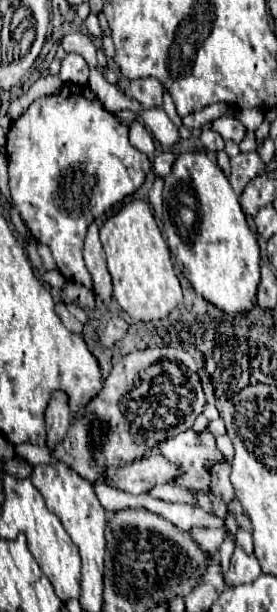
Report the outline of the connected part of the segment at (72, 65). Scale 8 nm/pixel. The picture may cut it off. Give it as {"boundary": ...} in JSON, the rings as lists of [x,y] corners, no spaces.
{"boundary":[[[68,54],[62,60],[60,78],[62,78],[62,82],[86,86],[88,84],[88,64],[86,64],[86,60],[80,54]]]}

